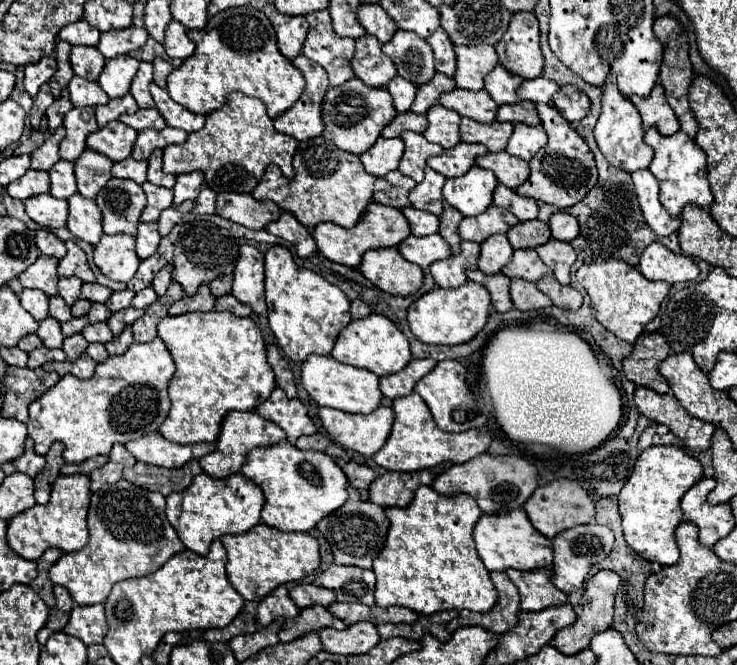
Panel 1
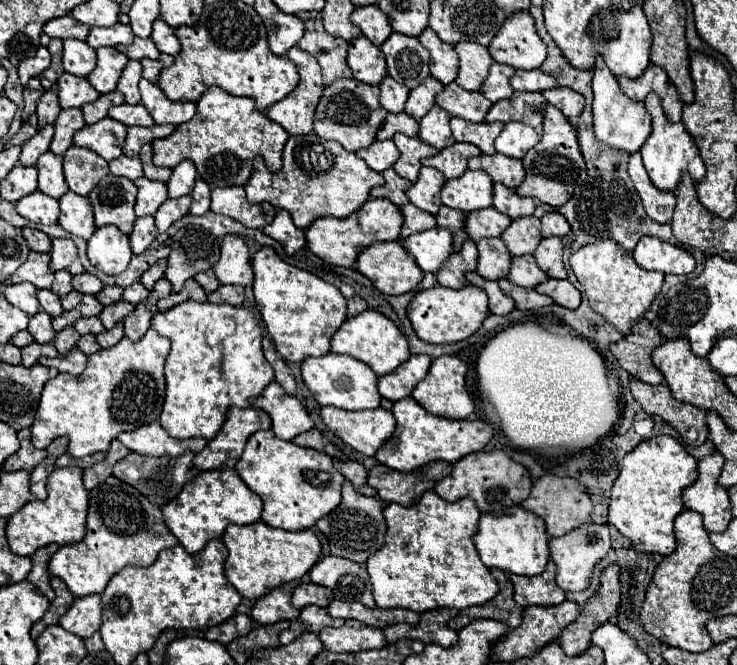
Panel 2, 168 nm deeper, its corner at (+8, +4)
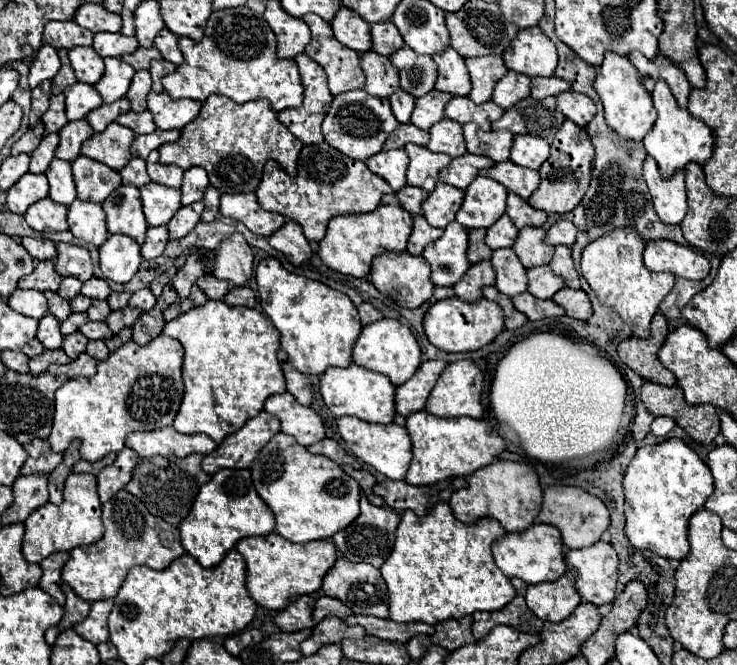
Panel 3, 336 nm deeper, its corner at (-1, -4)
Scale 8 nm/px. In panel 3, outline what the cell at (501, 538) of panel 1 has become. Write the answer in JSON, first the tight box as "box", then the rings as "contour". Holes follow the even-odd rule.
{"box":[492,524,566,584],"contour":[[[534,524],[524,532],[512,532],[500,538],[492,546],[492,554],[496,560],[496,566],[506,576],[516,576],[524,580],[526,584],[540,584],[540,582],[554,582],[566,572],[566,560],[564,560],[564,544],[560,530],[552,524]]]}

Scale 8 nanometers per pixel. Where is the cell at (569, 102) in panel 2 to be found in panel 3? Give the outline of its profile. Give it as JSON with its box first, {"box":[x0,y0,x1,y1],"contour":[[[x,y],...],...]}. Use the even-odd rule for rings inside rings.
{"box":[556,92,596,128],"contour":[[[562,92],[556,96],[556,102],[564,116],[582,128],[596,116],[596,104],[588,96],[582,96],[578,92]]]}

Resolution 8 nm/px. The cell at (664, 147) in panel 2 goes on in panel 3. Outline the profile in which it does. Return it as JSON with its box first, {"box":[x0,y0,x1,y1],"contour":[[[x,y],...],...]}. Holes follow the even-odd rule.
{"box":[642,78,714,178],"contour":[[[662,78],[656,82],[652,100],[658,110],[658,118],[654,122],[654,128],[650,130],[650,134],[646,134],[646,138],[642,142],[644,142],[646,152],[658,162],[660,174],[664,178],[670,178],[676,170],[684,168],[688,162],[704,164],[710,158],[712,144],[714,144],[710,128],[702,120],[694,118],[686,108],[678,106],[676,98],[670,94],[670,88],[666,86],[666,82],[662,82]]]}

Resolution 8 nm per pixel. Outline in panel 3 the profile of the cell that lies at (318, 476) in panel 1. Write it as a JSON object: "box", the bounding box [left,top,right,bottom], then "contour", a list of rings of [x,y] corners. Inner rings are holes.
{"box":[250,432,360,542],"contour":[[[284,432],[274,434],[258,452],[250,466],[254,488],[276,516],[276,532],[290,542],[310,542],[332,538],[358,518],[360,486],[336,462],[310,454]]]}

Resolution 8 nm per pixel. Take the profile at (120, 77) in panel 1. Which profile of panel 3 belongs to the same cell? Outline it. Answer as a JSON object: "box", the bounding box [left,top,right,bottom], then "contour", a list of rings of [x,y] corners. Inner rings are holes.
{"box":[94,58,136,104],"contour":[[[106,58],[104,64],[106,64],[104,76],[94,84],[94,88],[98,90],[106,104],[112,104],[126,96],[130,80],[136,70],[120,58]]]}

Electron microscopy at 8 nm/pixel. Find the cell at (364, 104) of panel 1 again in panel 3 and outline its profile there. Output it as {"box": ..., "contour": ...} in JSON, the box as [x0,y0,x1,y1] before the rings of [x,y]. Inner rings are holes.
{"box":[322,90,398,160],"contour":[[[350,90],[334,96],[332,106],[322,122],[322,132],[332,148],[338,148],[342,154],[354,160],[368,160],[382,150],[386,138],[394,132],[396,126],[398,122],[390,110],[388,98],[376,98],[364,90]]]}

